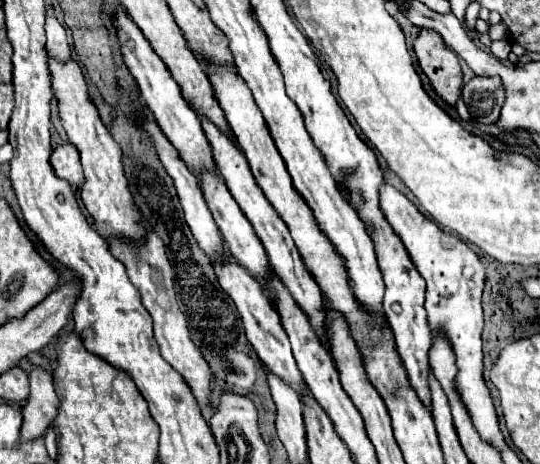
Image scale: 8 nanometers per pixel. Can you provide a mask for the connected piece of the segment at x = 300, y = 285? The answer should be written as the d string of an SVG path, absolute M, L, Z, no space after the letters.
M201 117L201 125L203 125L205 133L207 133L207 141L211 145L213 161L217 165L217 171L223 177L229 193L233 195L233 199L237 201L237 205L241 207L241 211L245 213L245 217L251 221L251 225L253 225L257 237L261 239L261 243L263 243L263 247L265 247L265 251L269 255L269 261L275 267L277 275L281 277L281 281L285 283L285 287L291 291L291 295L299 303L299 307L309 315L313 329L317 331L317 335L325 343L325 313L323 313L323 307L321 307L323 305L323 295L321 295L321 289L315 283L315 279L309 275L305 263L301 261L301 255L297 253L295 241L291 239L291 233L289 233L285 221L281 221L279 213L273 209L273 205L269 205L267 197L261 193L259 185L253 181L253 175L249 173L249 165L245 161L245 155L233 143L233 139L227 137L225 133L221 133L207 117Z

